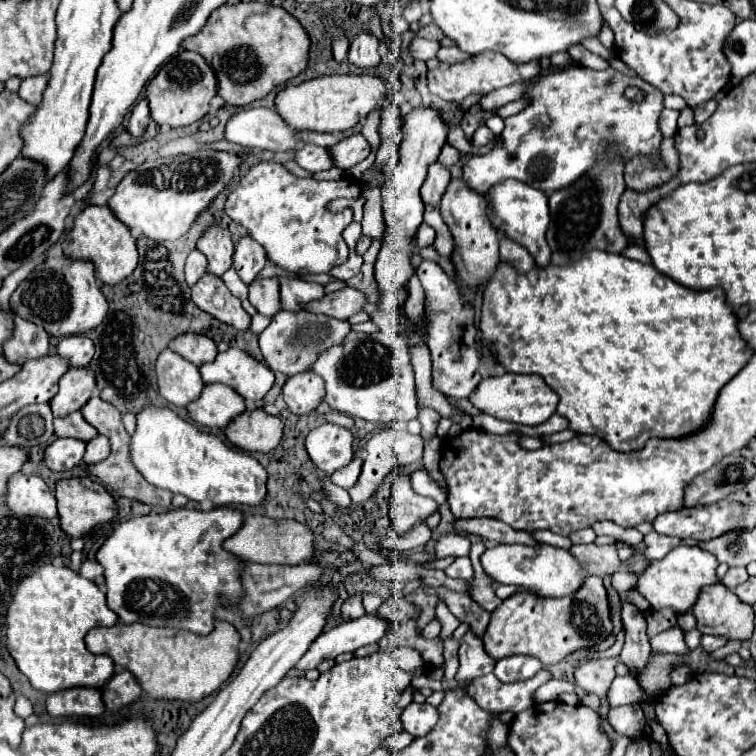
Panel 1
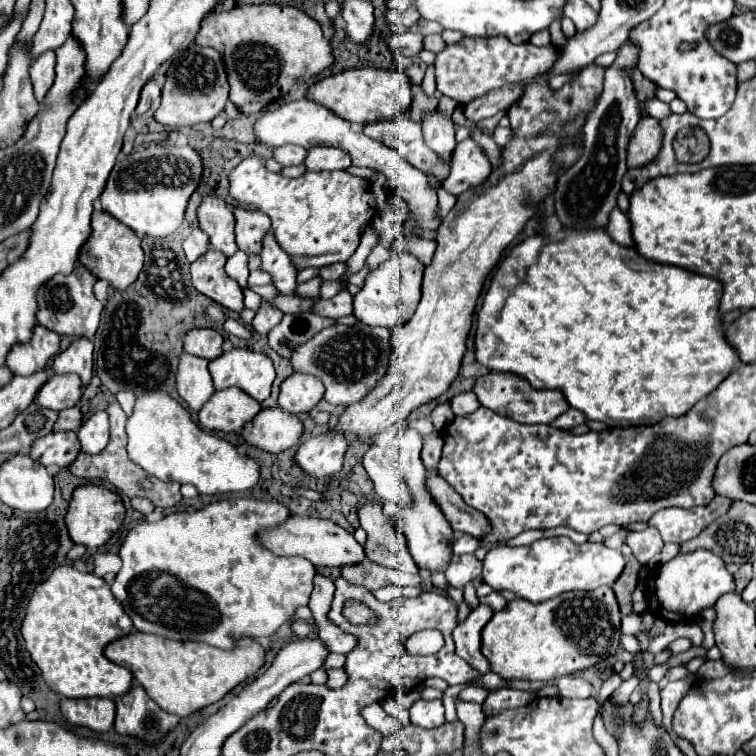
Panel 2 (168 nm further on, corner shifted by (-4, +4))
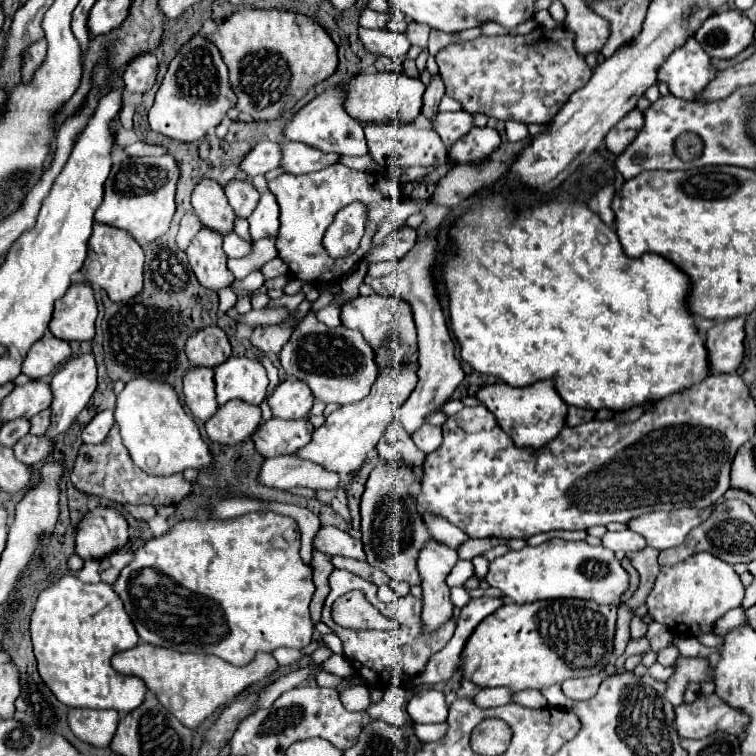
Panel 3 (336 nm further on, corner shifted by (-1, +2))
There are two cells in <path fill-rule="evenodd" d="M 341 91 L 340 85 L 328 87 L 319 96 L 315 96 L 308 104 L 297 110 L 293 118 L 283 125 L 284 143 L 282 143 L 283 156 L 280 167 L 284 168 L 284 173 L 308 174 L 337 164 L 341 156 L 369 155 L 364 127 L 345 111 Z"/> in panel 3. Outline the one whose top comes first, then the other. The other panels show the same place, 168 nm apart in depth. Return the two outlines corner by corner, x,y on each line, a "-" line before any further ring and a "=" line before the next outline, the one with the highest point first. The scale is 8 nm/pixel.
340,85
328,87
319,96
315,96
308,104
293,114
293,118
282,127
284,141
299,142
323,152
335,153
338,156
369,155
365,139
364,127
358,120
347,114
343,104
343,94
=
284,141
282,153
280,167
284,168
284,173
296,175
324,170
340,161
340,156
335,153
323,152
299,142

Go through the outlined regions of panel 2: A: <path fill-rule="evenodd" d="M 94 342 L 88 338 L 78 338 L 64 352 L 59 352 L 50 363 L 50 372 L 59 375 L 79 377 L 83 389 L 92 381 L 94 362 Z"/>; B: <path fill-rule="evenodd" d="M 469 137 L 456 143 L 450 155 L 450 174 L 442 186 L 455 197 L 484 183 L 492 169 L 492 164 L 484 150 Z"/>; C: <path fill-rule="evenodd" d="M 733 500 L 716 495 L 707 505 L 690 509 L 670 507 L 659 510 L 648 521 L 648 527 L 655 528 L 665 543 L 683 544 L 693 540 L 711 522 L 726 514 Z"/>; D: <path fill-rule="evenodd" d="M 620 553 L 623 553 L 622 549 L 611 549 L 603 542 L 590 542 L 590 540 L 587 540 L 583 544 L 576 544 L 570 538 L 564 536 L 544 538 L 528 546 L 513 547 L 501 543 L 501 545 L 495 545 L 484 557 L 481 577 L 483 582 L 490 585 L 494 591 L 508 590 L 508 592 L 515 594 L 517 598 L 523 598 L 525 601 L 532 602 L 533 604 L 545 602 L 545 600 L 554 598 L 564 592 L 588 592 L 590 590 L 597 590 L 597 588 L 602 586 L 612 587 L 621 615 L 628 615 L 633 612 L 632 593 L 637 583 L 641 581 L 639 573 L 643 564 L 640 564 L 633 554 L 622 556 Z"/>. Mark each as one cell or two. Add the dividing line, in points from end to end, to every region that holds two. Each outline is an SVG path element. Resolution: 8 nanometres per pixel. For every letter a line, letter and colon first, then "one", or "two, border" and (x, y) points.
A: one
B: one
C: one
D: two, border (627, 556), (621, 574), (612, 586)

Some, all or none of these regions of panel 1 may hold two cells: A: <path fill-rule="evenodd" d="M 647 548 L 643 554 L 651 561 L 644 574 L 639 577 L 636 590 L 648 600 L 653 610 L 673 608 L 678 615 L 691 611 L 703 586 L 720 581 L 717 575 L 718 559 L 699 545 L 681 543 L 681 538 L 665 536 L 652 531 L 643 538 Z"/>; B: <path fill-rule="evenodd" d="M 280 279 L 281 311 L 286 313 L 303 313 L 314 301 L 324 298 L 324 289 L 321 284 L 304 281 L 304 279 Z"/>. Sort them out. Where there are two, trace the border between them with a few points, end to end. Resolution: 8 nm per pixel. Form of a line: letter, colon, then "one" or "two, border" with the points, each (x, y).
A: two, border (681, 543), (660, 559), (651, 561)
B: one

